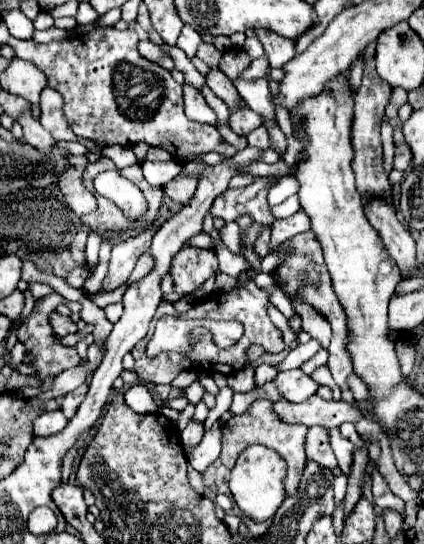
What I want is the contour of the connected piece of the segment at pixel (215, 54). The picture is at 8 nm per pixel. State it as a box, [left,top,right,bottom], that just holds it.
[196,44,222,68]

